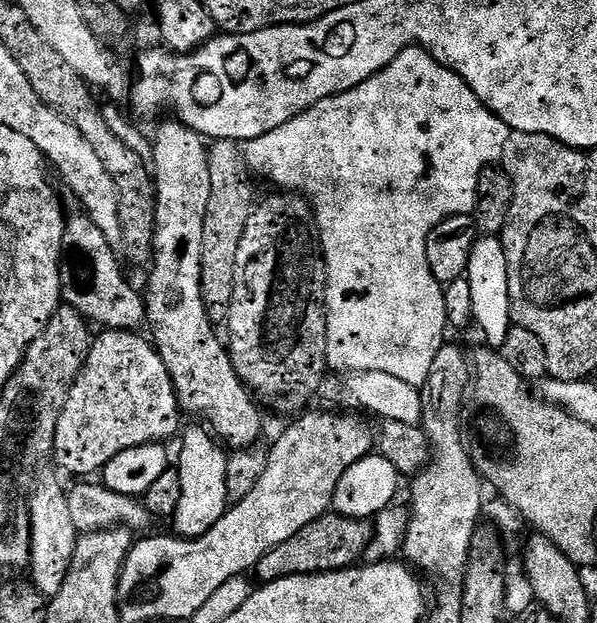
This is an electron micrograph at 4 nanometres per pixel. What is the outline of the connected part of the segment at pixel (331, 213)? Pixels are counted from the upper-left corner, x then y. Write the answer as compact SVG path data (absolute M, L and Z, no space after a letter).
M416 46L408 48L391 64L379 74L372 76L367 82L363 82L357 88L353 88L350 92L344 92L338 96L328 96L325 100L320 100L314 108L308 108L306 112L301 113L294 120L289 120L283 126L259 137L255 140L244 141L243 153L245 160L249 165L249 171L254 177L262 176L265 180L270 180L273 184L278 184L278 189L288 190L293 194L300 194L311 201L313 215L317 222L317 230L321 242L321 255L325 257L325 272L329 275L327 282L327 290L325 291L325 317L327 318L327 354L325 355L328 367L333 368L337 372L345 372L344 374L354 374L363 372L378 372L379 374L391 374L394 378L399 378L402 382L410 383L411 386L420 389L422 386L428 385L431 368L435 362L435 356L439 354L439 350L447 343L445 330L450 327L447 306L445 305L445 291L443 285L435 278L435 274L431 274L431 266L427 262L427 246L429 245L429 236L440 226L445 220L451 219L453 216L469 216L477 211L477 187L479 186L479 178L481 173L492 169L494 166L500 165L505 159L505 147L509 141L511 130L502 122L496 114L486 104L479 102L477 95L471 90L471 86L467 86L467 82L463 82L463 78L459 78L459 74L455 74L449 68L442 66L438 60L432 56L430 52L424 52Z

